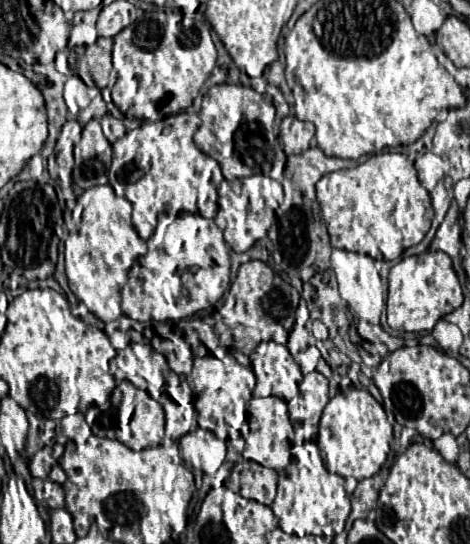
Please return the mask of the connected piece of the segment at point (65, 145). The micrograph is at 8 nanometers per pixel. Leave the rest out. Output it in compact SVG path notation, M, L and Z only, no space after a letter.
M75 119L67 121L61 129L61 133L59 133L54 150L55 155L57 155L57 165L59 165L59 171L61 171L59 177L61 177L62 182L70 183L71 181L69 177L71 177L74 166L73 150L75 143L79 143L79 139L81 139L81 125Z

